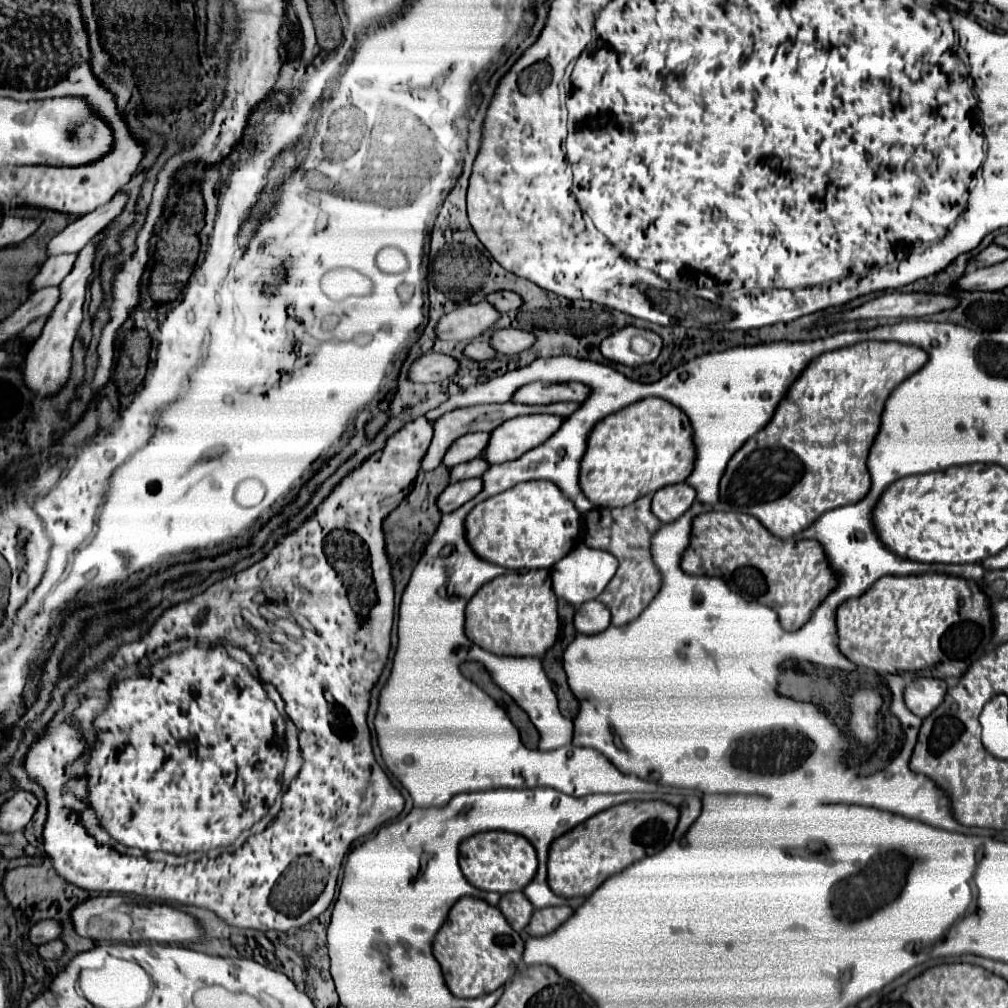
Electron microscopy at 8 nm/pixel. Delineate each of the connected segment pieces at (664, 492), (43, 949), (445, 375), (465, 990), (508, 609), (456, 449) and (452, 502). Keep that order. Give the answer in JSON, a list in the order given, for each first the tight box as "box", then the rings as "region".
[{"box":[651,483,695,523],"region":[[[677,483],[663,487],[655,493],[651,511],[659,517],[661,523],[673,523],[677,521],[695,501],[695,489],[687,483]]]},{"box":[39,939,65,959],"region":[[[55,939],[47,945],[41,945],[39,953],[41,953],[43,959],[59,959],[65,953],[65,943],[61,939]]]},{"box":[409,353,459,383],"region":[[[427,353],[417,359],[409,369],[409,379],[415,383],[437,383],[453,377],[459,369],[459,361],[443,353]]]},{"box":[433,897,525,997],"region":[[[461,897],[433,941],[433,953],[443,969],[445,983],[455,997],[481,997],[505,985],[517,971],[525,943],[507,923],[499,907],[475,897]]]},{"box":[465,569,561,657],"region":[[[535,569],[527,573],[505,573],[485,583],[467,603],[465,635],[479,647],[495,655],[541,657],[557,641],[561,621],[557,597],[551,587],[551,571]]]},{"box":[443,433,491,467],"region":[[[491,433],[463,435],[459,441],[455,441],[455,445],[451,445],[451,451],[447,451],[447,455],[443,459],[443,465],[455,467],[459,463],[467,463],[471,459],[481,457],[487,449],[489,439],[491,439]]]},{"box":[439,479,483,513],"region":[[[481,479],[455,481],[447,487],[447,491],[443,491],[443,495],[439,495],[439,509],[443,513],[451,513],[451,511],[459,509],[463,503],[471,501],[475,495],[479,495],[481,489],[483,489]]]}]

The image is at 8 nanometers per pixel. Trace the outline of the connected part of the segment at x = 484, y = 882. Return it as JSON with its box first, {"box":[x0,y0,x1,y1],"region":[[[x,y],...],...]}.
{"box":[459,831,537,893],"region":[[[485,831],[465,839],[459,847],[459,865],[467,881],[483,891],[495,893],[513,893],[523,891],[527,883],[537,873],[537,853],[535,847],[517,833],[507,831]]]}

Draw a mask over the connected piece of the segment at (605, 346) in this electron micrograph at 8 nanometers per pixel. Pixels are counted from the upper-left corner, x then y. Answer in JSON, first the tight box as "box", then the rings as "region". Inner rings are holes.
{"box":[601,327,661,367],"region":[[[639,327],[619,329],[619,331],[615,331],[615,335],[609,335],[601,343],[601,353],[603,353],[605,359],[609,359],[613,363],[629,365],[629,367],[639,367],[639,365],[645,365],[645,363],[655,361],[657,355],[659,355],[659,351],[661,351],[661,339],[659,339],[659,335],[655,335],[651,331],[645,331],[645,329],[639,329]],[[637,335],[645,337],[647,341],[651,341],[653,349],[647,355],[639,355],[639,353],[633,351],[631,341]]]}

